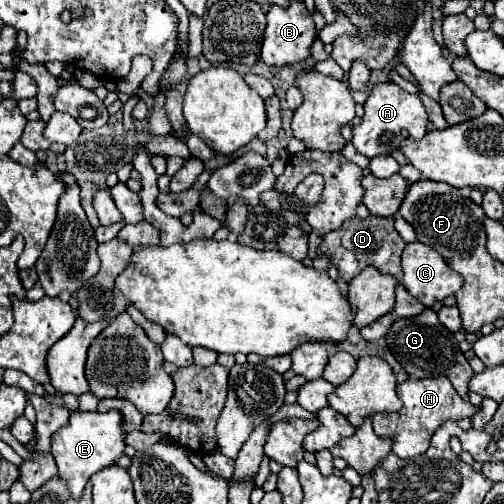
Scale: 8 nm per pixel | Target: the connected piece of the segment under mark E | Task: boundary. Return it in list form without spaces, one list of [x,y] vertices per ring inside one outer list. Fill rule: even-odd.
[[[109,411],[109,413],[71,413],[69,425],[61,427],[51,437],[51,455],[59,467],[59,477],[65,479],[69,493],[73,499],[79,499],[85,483],[95,471],[101,471],[117,461],[119,455],[123,455],[125,449],[125,431],[121,429],[121,413]]]

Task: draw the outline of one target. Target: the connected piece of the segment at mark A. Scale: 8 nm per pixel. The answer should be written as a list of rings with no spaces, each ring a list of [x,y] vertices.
[[[377,83],[365,103],[365,115],[361,125],[353,127],[353,147],[363,153],[365,157],[373,159],[377,155],[391,155],[395,149],[401,147],[403,133],[407,131],[413,139],[421,139],[427,133],[427,113],[419,99],[419,95],[411,95],[403,91],[395,83]]]

